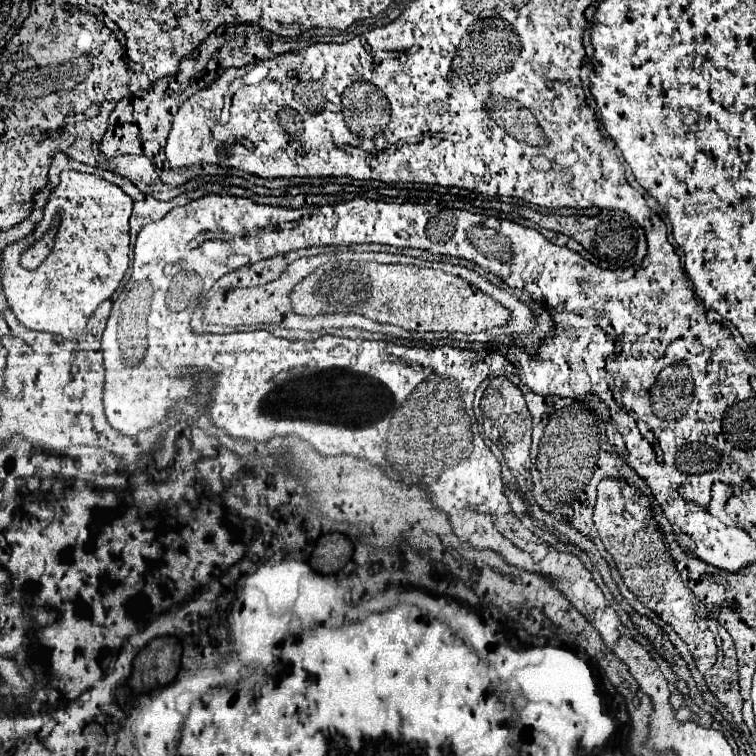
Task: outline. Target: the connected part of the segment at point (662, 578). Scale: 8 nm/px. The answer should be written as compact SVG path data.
M599 482L597 504L593 510L593 524L599 530L605 550L613 556L615 566L625 582L625 586L663 622L667 622L677 636L689 646L693 660L705 676L709 692L723 704L729 714L741 724L741 694L739 694L739 672L735 646L727 630L715 620L701 614L701 604L695 600L691 590L683 586L675 562L669 554L667 542L653 520L649 500L639 494L633 486L623 486L623 482Z

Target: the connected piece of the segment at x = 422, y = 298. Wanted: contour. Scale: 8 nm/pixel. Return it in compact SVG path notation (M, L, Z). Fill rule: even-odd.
M327 262L303 278L291 292L291 310L301 316L357 312L411 332L487 332L511 320L511 312L459 276L441 270L379 264L379 262Z

